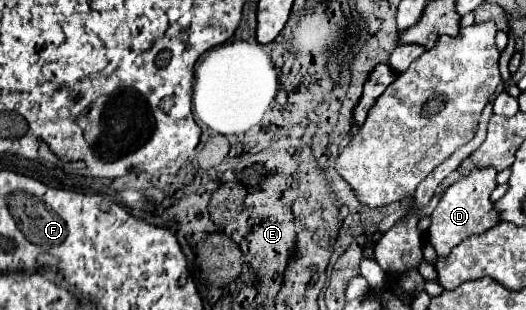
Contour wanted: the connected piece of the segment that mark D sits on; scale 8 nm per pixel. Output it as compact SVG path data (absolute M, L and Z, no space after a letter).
M483 167L471 171L467 177L463 175L443 193L439 205L431 215L431 227L429 227L429 243L433 245L439 257L447 257L451 249L459 245L463 239L485 233L489 227L495 227L501 221L499 211L495 209L495 203L489 197L495 187L497 187L497 171L493 167Z

